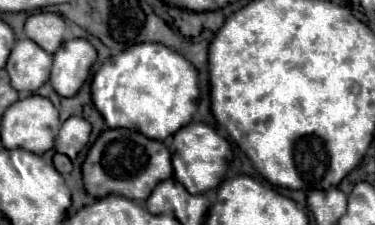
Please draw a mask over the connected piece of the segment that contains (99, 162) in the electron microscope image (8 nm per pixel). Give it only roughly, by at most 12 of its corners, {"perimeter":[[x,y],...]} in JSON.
{"perimeter":[[104,130],[82,164],[86,192],[146,200],[172,178],[162,142]]}

